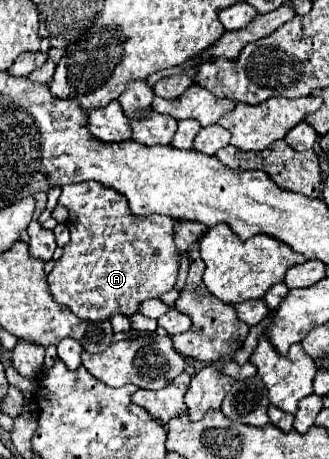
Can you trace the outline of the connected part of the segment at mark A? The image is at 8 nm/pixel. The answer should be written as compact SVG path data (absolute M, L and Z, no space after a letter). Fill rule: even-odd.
M79 182L61 187L59 204L69 210L67 228L71 242L63 248L63 258L55 262L53 272L47 276L53 298L67 306L81 320L109 320L113 312L131 316L143 300L157 298L173 290L179 270L179 252L175 248L175 220L173 218L137 218L131 214L125 196L100 182Z

